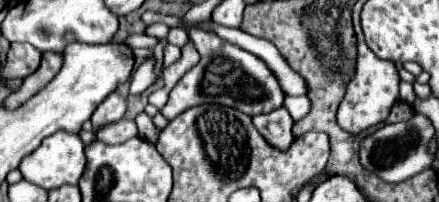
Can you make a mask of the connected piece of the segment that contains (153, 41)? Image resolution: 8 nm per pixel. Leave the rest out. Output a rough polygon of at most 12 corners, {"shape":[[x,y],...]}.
{"shape":[[131,35],[124,41],[131,48],[153,49],[158,43],[155,37]]}

